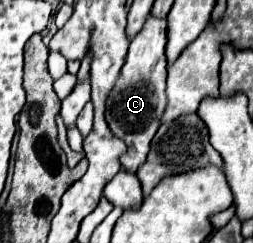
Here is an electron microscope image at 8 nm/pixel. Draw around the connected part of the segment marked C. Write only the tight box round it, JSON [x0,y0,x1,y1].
[106,17,168,173]

